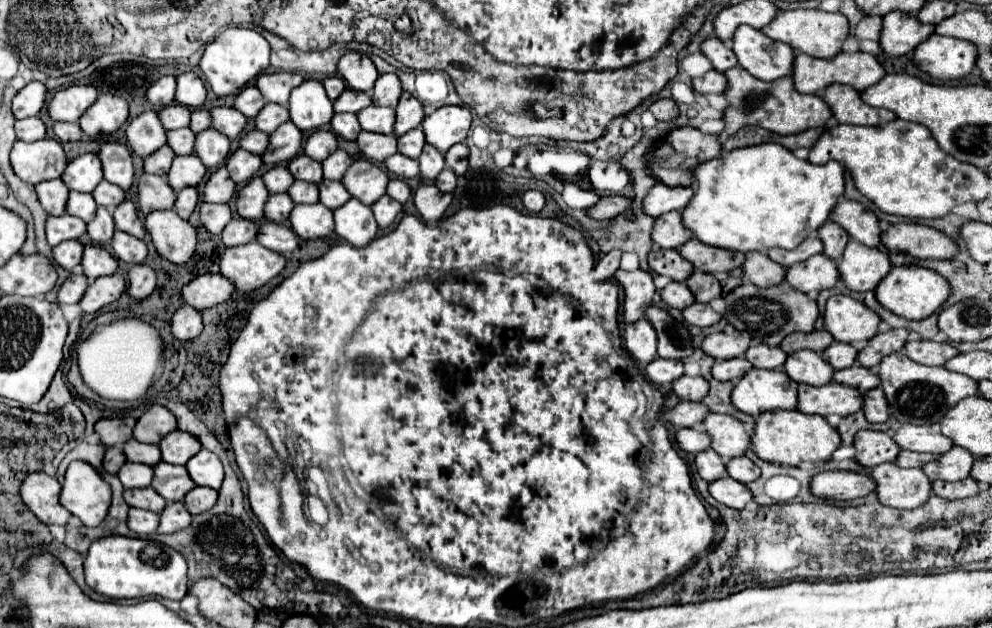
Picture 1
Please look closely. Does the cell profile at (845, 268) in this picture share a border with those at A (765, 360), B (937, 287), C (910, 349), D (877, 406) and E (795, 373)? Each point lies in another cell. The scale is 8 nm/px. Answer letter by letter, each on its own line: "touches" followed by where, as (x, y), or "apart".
A: apart
B: touches (882, 277)
C: apart
D: apart
E: apart

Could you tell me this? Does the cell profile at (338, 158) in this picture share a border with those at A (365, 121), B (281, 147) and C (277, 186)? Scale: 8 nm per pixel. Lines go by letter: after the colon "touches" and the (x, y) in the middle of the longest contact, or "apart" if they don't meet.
A: apart
B: apart
C: apart

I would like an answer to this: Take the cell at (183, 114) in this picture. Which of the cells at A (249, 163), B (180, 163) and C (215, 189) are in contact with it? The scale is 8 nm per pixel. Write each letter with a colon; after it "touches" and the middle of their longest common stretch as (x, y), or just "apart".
A: apart
B: apart
C: apart

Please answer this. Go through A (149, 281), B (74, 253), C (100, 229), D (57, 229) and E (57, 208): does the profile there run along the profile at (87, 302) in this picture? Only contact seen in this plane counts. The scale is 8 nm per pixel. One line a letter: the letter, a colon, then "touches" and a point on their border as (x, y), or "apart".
A: touches (126, 282)
B: apart
C: apart
D: apart
E: apart

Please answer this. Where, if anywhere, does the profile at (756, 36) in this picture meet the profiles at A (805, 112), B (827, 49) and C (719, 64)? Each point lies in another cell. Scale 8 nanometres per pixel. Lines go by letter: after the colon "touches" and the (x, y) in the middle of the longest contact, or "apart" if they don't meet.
A: touches (757, 77)
B: touches (777, 41)
C: touches (734, 54)

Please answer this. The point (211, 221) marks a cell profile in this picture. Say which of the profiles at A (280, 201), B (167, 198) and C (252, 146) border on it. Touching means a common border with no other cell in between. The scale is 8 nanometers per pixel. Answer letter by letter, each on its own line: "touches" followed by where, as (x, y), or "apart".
A: apart
B: apart
C: apart

